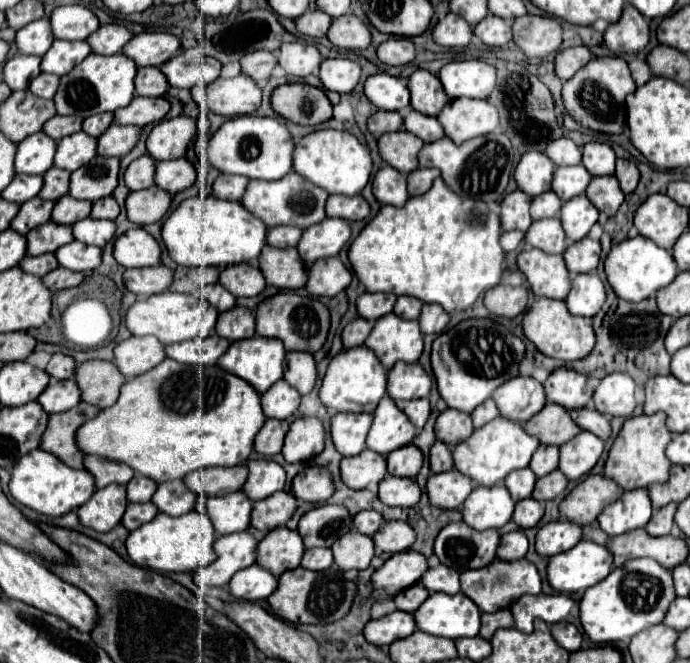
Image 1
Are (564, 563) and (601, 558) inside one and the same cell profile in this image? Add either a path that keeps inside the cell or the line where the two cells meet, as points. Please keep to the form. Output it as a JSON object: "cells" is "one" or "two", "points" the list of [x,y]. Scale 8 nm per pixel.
{"cells":"one","points":[[587,564]]}

